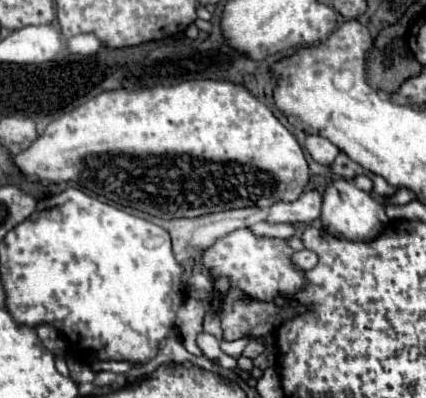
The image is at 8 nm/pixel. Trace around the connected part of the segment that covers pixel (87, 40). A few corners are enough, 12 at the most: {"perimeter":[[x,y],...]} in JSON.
{"perimeter":[[93,33],[69,39],[71,53],[93,55],[101,41]]}

